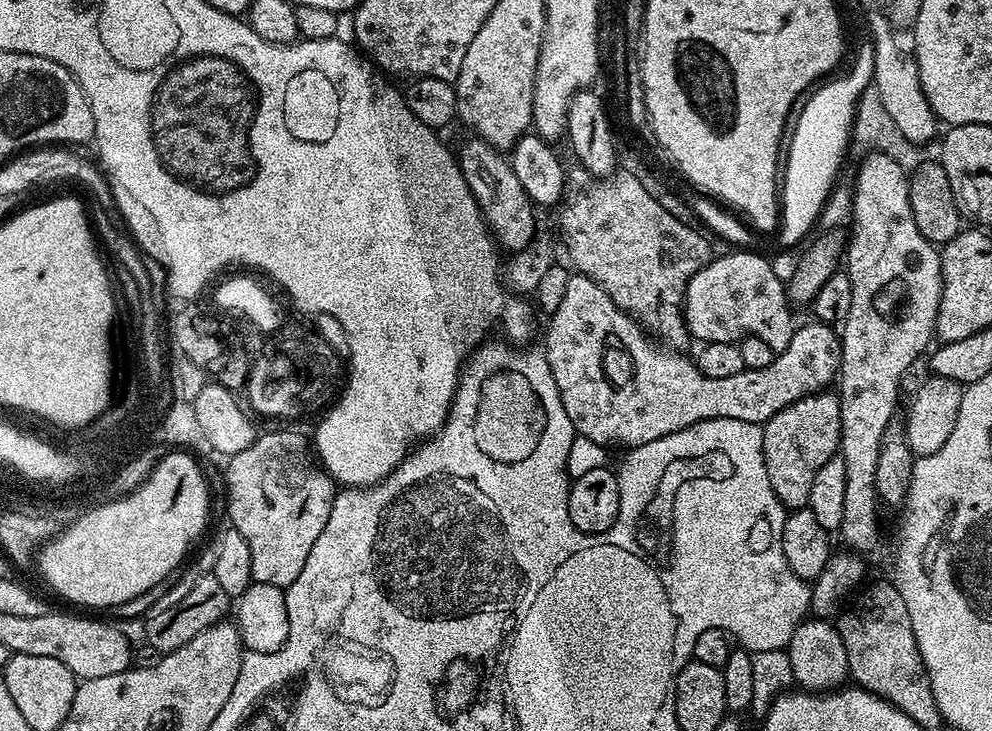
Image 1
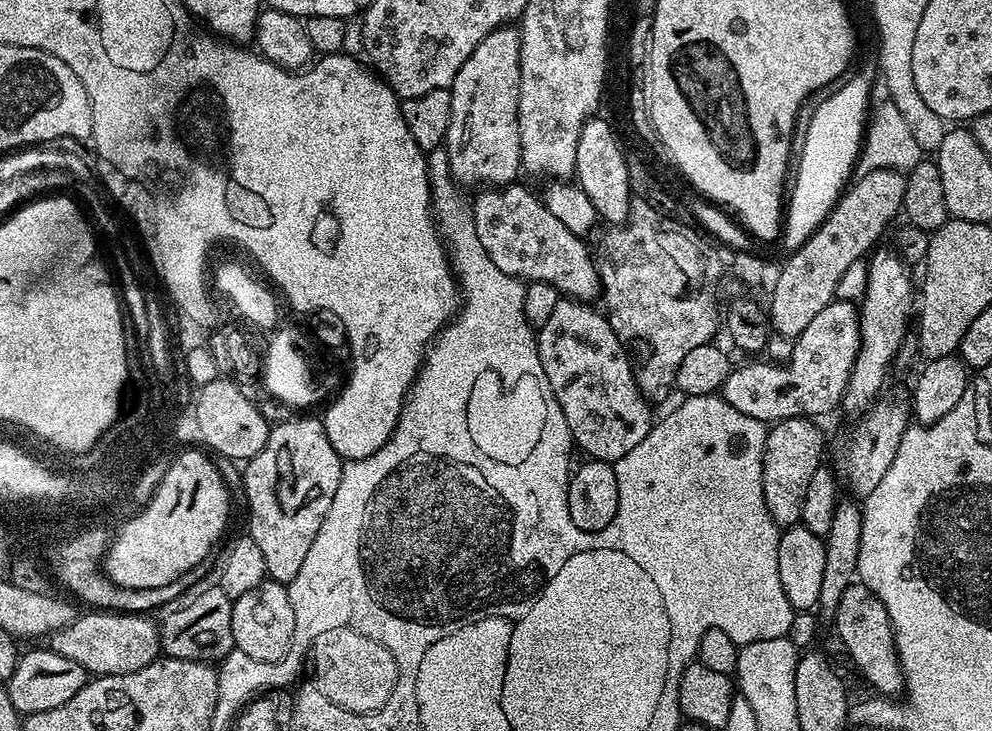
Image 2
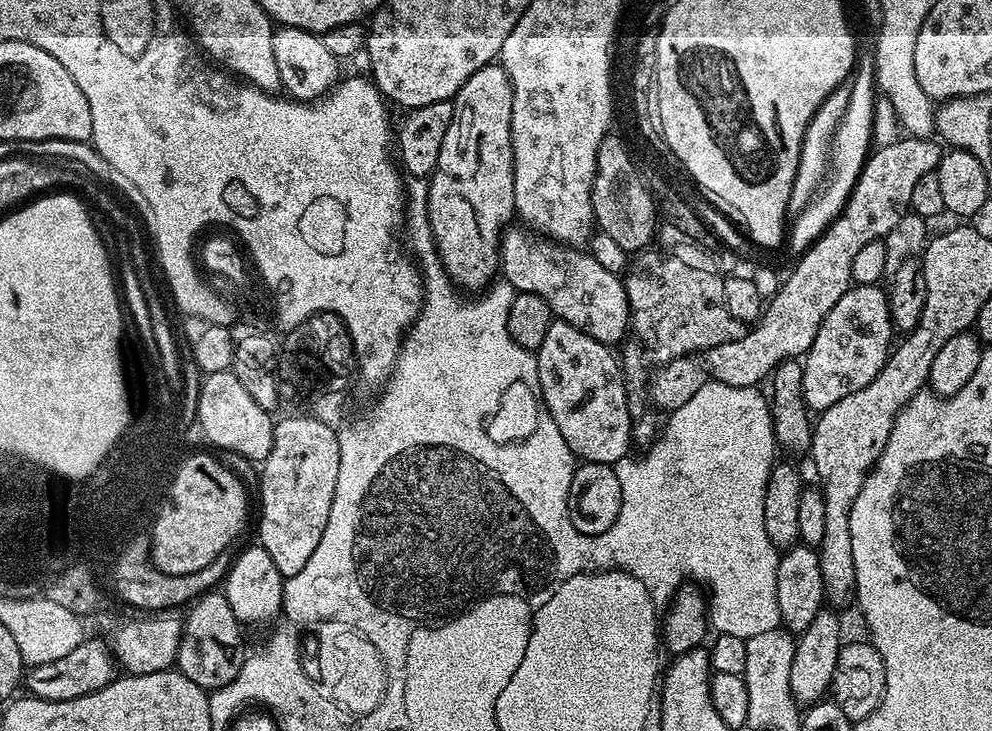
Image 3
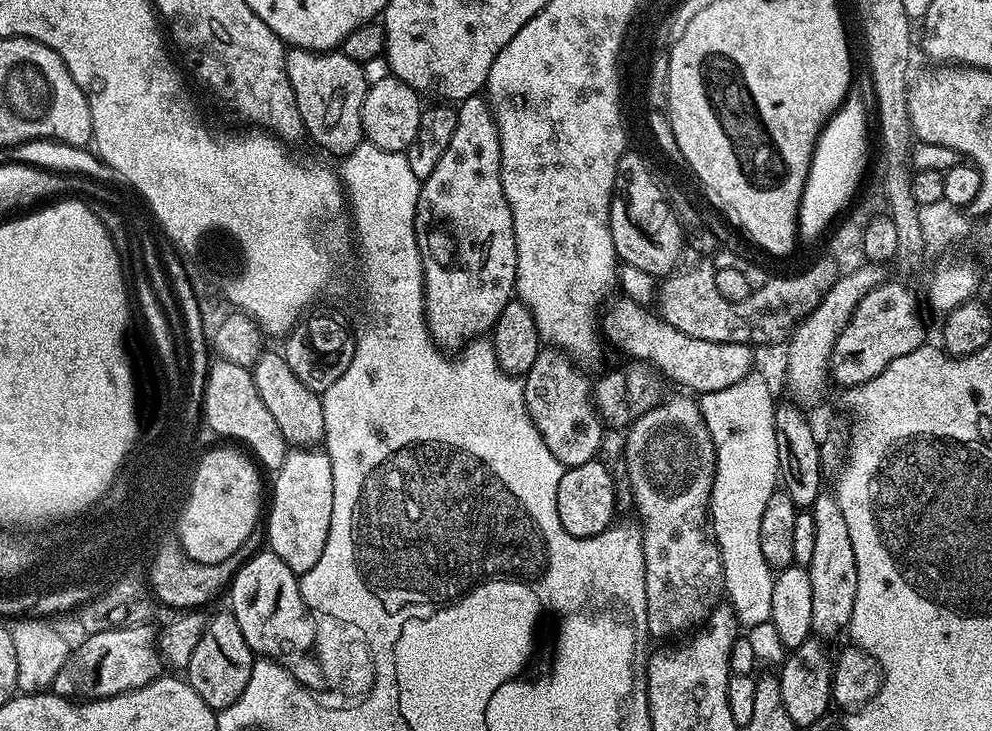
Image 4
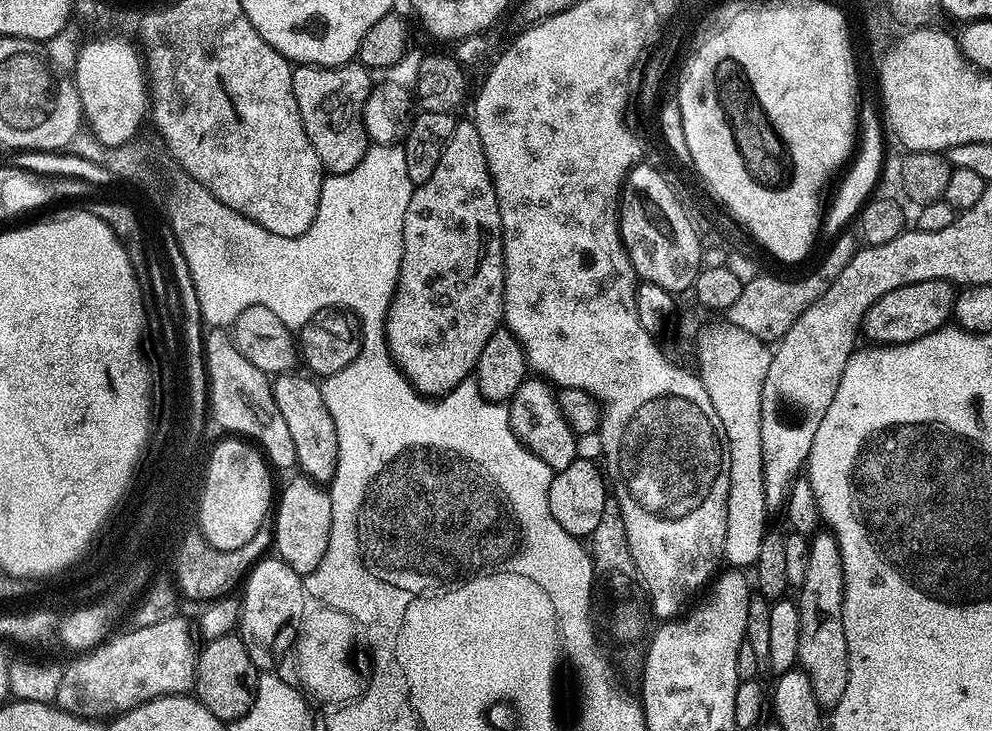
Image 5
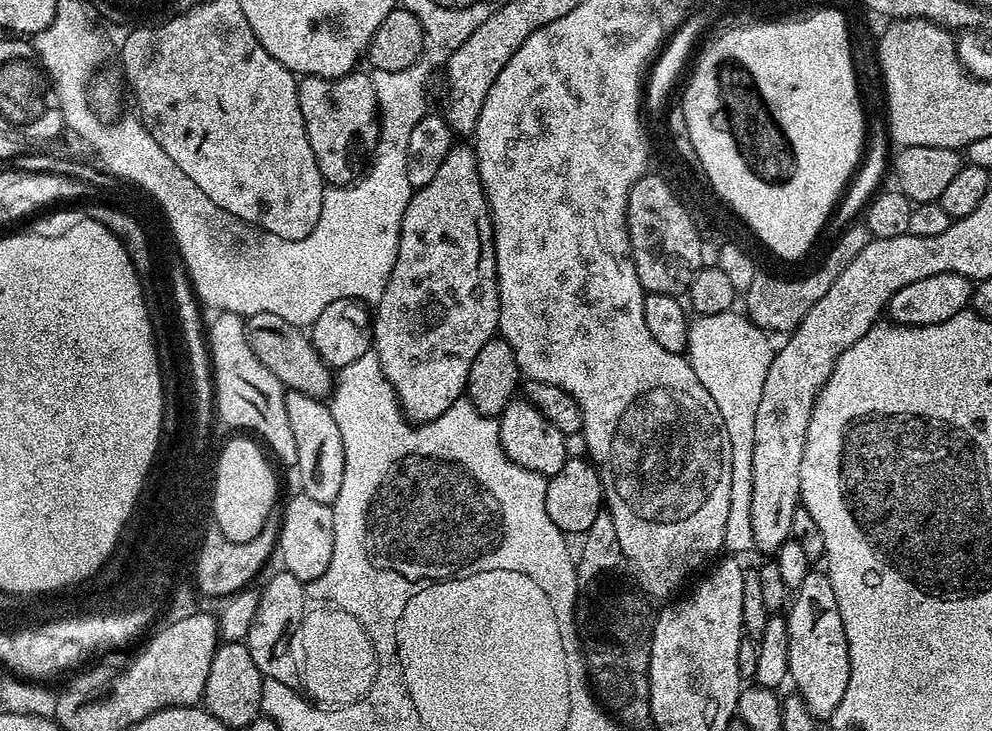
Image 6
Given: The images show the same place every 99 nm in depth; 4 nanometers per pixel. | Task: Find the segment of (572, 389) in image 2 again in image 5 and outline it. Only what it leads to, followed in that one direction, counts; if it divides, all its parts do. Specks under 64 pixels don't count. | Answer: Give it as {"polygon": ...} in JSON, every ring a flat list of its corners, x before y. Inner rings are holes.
{"polygon":[[525,378,522,386,518,386,518,390,512,395,512,399,507,401,506,407,514,434,531,452,538,458,542,458,542,462,546,462,546,466,550,466,553,473,566,470,570,462,577,460,578,437,568,425,568,420,560,409,557,389,548,380]]}

